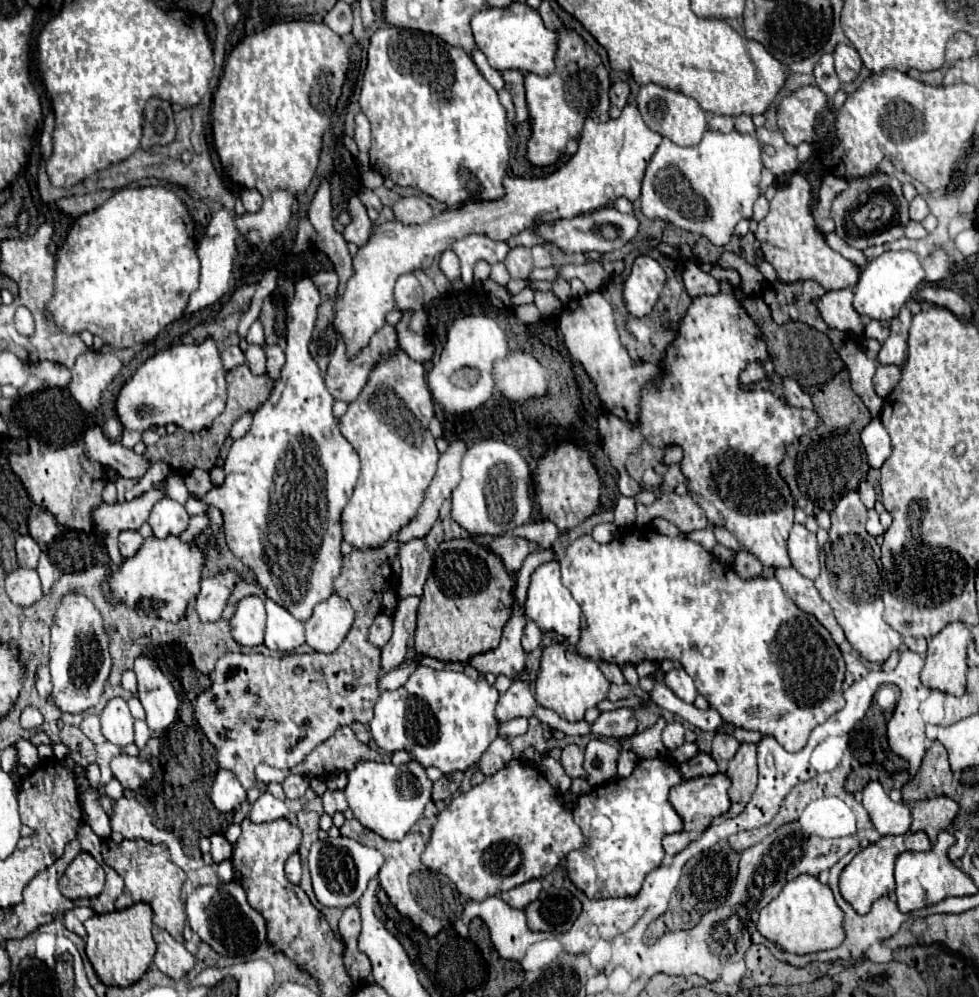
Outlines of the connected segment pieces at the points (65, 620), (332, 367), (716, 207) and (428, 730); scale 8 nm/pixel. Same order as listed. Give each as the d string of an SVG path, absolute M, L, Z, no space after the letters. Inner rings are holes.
M66 592L54 614L52 644L50 644L50 674L52 674L52 704L60 712L78 714L100 702L104 682L112 668L102 616L94 602L80 592Z
M386 324L382 330L376 332L372 342L352 360L346 358L344 342L340 340L334 354L330 356L330 364L326 370L326 388L336 400L352 402L364 388L370 370L374 364L386 356L390 350L398 346L396 328Z
M706 130L704 136L702 136L702 142L700 142L698 146L694 146L694 148L682 148L682 146L674 144L672 140L664 138L664 140L660 142L658 150L654 152L654 156L652 156L652 160L650 160L648 168L646 168L644 180L642 180L642 212L644 212L644 216L648 216L648 218L660 218L660 220L670 222L670 224L674 224L674 226L678 226L678 228L684 228L684 230L688 230L688 232L694 232L694 234L698 234L698 236L704 236L704 238L708 238L714 246L726 246L728 240L730 240L730 236L734 234L734 228L736 228L736 224L740 222L740 218L750 218L750 216L752 216L752 206L754 206L754 202L756 202L758 196L760 196L760 176L762 176L762 168L764 168L764 162L762 162L762 146L760 146L760 140L758 140L756 136L752 136L752 134L742 134L742 132L736 132L736 130L732 130L732 132L728 132L728 134L716 132L716 130ZM676 170L680 170L680 172L684 174L684 178L690 182L690 186L692 186L694 192L682 192L682 188L680 188L680 184L678 184L682 178L678 176L680 172L676 172Z
M420 666L410 680L398 690L384 690L374 706L374 718L370 722L370 732L378 748L386 754L394 754L398 750L406 750L414 760L422 766L436 766L444 774L450 772L466 772L472 764L480 760L490 742L498 736L498 722L494 720L494 706L498 702L498 690L494 684L488 684L486 678L478 682L470 680L464 672L452 670L434 670L428 666Z

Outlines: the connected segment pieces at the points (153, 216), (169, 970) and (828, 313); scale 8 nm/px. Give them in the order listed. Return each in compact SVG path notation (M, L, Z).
M162 186L122 188L100 208L72 224L56 254L56 294L48 304L48 312L60 330L68 334L90 330L114 348L130 348L138 342L154 340L162 328L182 316L190 292L198 288L198 278L200 260L196 256L194 220L182 200Z
M154 928L154 940L158 944L154 966L172 980L182 980L196 964L194 956L184 948L184 944L176 942L166 930Z
M830 290L822 298L818 298L814 304L822 316L822 320L840 332L846 334L862 334L862 316L852 308L852 290Z

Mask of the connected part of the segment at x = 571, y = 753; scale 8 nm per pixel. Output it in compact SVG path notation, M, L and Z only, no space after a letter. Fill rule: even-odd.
M576 744L564 746L560 764L570 778L586 778L586 770L582 768L582 750Z

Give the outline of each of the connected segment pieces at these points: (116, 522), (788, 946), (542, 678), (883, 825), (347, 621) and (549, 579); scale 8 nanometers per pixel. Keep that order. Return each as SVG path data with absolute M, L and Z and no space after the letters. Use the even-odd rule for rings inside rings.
M154 486L148 494L132 500L132 502L124 502L124 504L102 504L92 512L92 520L96 526L98 534L106 534L104 542L108 546L108 554L112 558L114 564L114 572L122 566L124 558L118 552L118 534L122 530L138 530L144 520L148 520L148 514L152 510L152 506L164 498L164 492L160 490L160 486Z
M802 874L788 882L782 892L762 908L758 918L758 932L778 944L784 952L812 954L838 948L844 940L842 930L844 912L834 902L834 894L826 884L820 884L816 876Z
M554 642L544 648L542 664L534 688L534 698L540 706L554 710L560 718L568 722L580 722L584 720L588 708L594 708L598 702L602 702L608 696L608 690L610 690L610 682L598 670L594 660L582 658L562 642Z
M870 782L862 792L862 804L868 810L874 828L882 836L900 836L910 832L912 816L904 802L892 802L880 782Z
M332 594L328 600L320 602L314 608L314 614L304 624L306 644L316 652L330 654L342 644L352 622L354 610L350 602L338 594Z
M558 562L540 564L534 570L530 588L528 588L526 616L530 620L534 620L542 632L558 632L558 636L562 636L564 642L572 650L578 646L578 640L582 634L582 610L580 610L578 602L572 598L570 590L560 582L560 564Z

